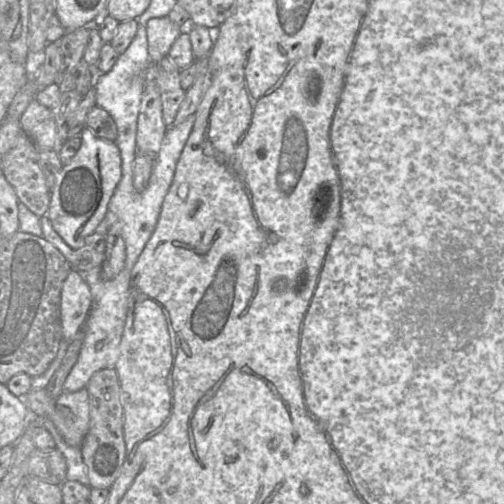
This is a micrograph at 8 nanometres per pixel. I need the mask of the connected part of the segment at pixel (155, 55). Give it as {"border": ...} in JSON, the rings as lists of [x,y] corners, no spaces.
{"border":[[[168,17],[154,18],[146,25],[148,53],[152,62],[167,57],[173,43],[183,32]]]}

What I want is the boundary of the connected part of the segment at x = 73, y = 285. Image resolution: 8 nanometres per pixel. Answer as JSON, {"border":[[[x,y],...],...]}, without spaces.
{"border":[[[72,269],[63,283],[60,302],[62,341],[71,343],[79,328],[87,320],[93,306],[89,285],[83,274]]]}

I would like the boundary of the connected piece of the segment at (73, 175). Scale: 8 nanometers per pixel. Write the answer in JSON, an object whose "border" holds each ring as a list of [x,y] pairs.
{"border":[[[89,128],[81,132],[80,138],[79,150],[55,177],[46,213],[53,229],[73,250],[79,249],[85,238],[98,230],[122,177],[121,155],[114,142],[96,137]]]}

